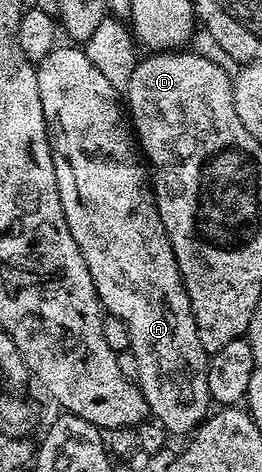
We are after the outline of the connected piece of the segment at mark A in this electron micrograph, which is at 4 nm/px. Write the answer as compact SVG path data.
M63 47L52 49L50 55L46 55L46 59L42 59L36 65L38 91L42 99L44 118L48 124L48 142L52 144L52 158L54 159L54 171L58 179L58 191L62 199L62 211L66 211L66 223L70 227L70 235L74 235L74 243L78 243L78 247L82 251L82 259L86 259L86 267L90 271L90 279L100 297L101 306L111 316L124 322L124 326L128 328L128 349L134 355L134 359L138 359L136 381L148 404L149 414L155 420L160 421L162 427L166 427L166 431L170 435L188 432L188 434L191 434L199 429L201 421L210 413L210 408L208 409L208 405L210 406L212 401L212 396L208 390L208 359L210 355L204 350L200 342L200 332L192 314L188 292L178 267L178 259L174 259L174 247L170 247L166 227L158 215L156 195L150 180L150 169L138 148L134 130L126 116L125 106L122 104L121 94L104 78L102 71L98 71L98 67L94 67L94 63L90 63L90 59L84 54L83 48L72 48L76 49L63 49Z

